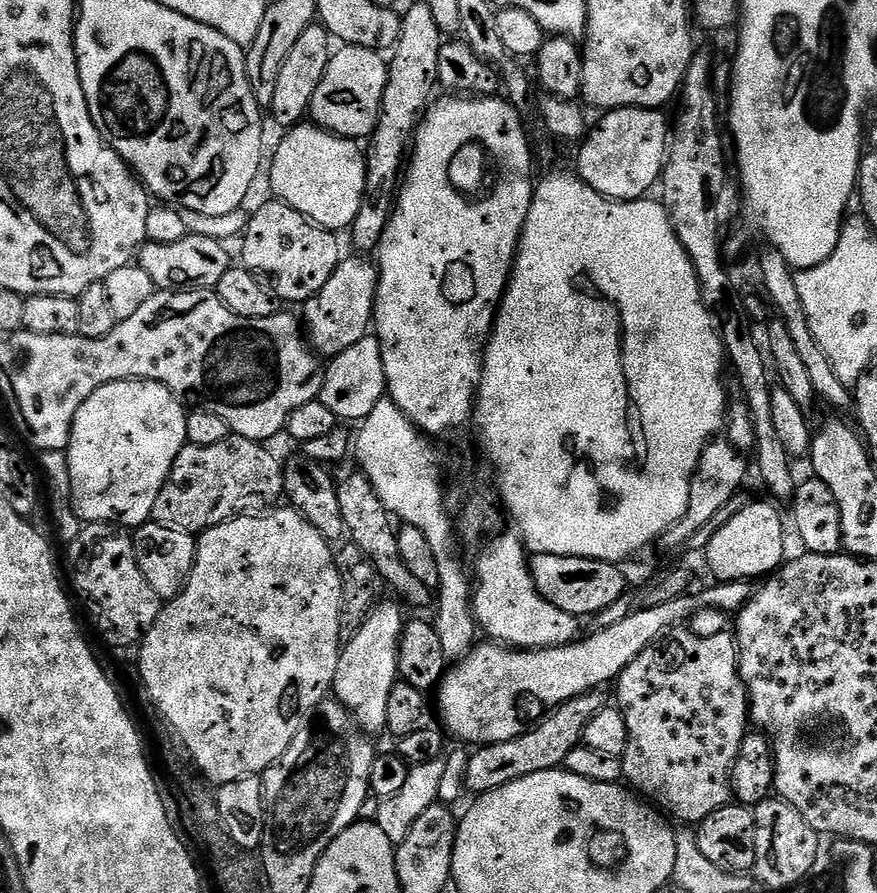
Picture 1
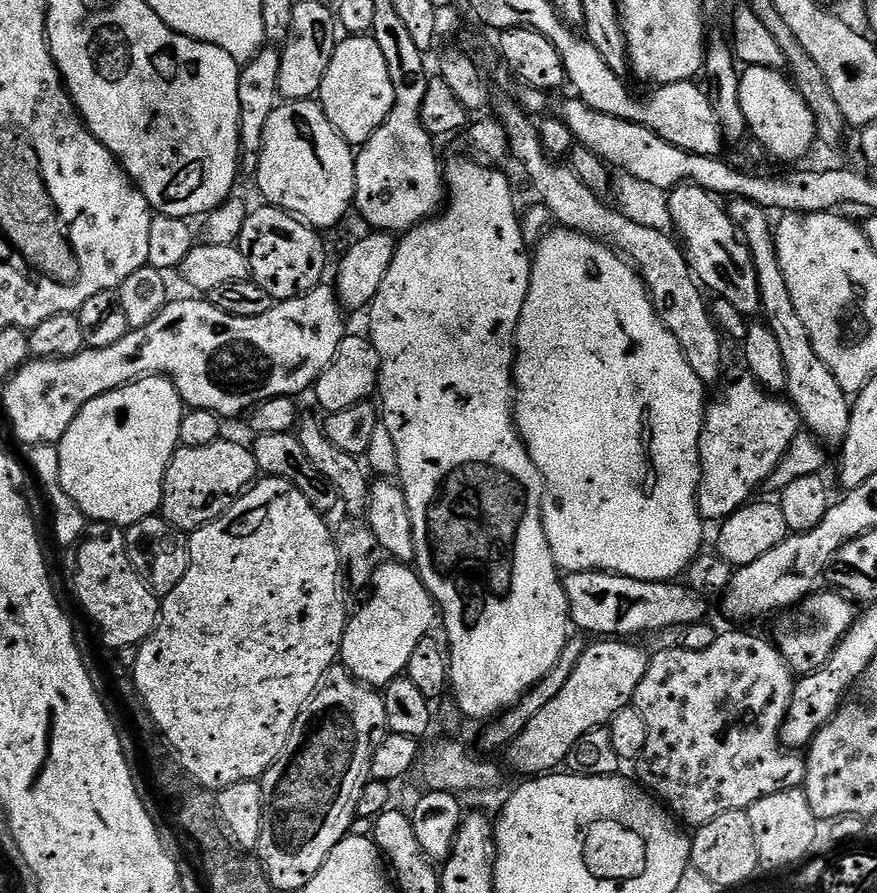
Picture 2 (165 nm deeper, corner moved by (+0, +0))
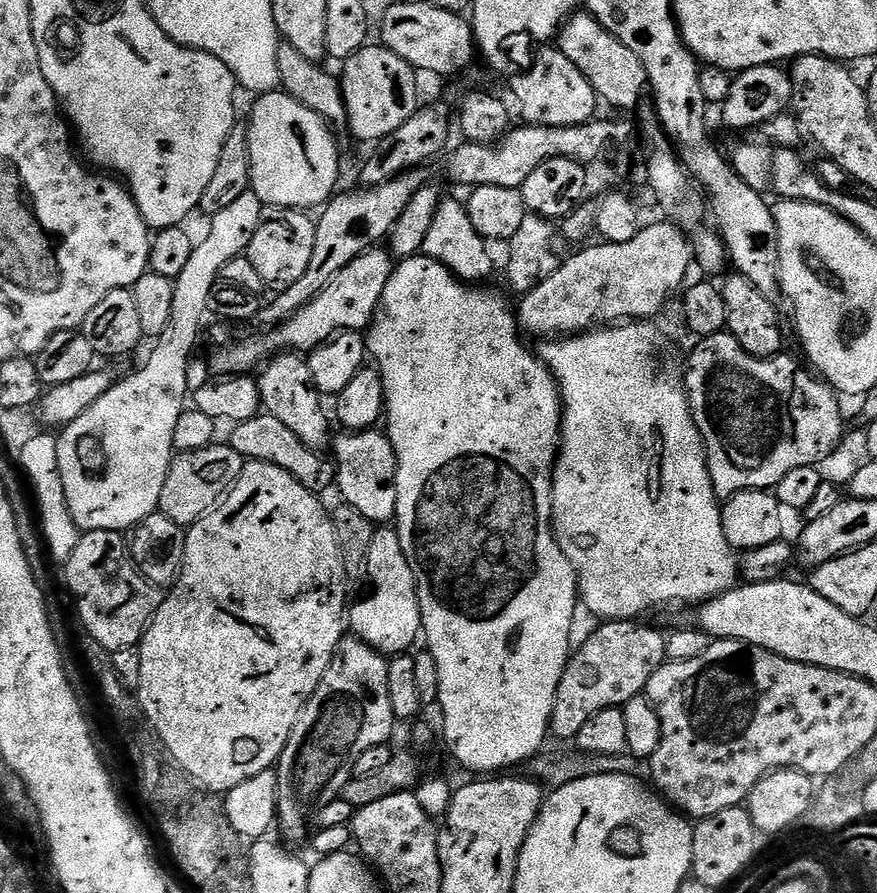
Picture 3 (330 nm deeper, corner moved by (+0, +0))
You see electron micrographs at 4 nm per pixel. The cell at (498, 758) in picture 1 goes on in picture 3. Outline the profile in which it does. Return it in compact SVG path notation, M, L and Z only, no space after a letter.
M610 620L601 623L588 641L571 653L562 682L556 695L556 709L552 715L551 731L568 742L575 741L578 730L604 708L623 708L630 698L647 689L654 670L666 663L665 633L651 628L648 622Z

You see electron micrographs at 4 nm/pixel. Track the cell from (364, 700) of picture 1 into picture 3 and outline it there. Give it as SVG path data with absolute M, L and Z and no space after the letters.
M392 526L377 527L370 542L366 580L372 583L372 593L350 608L350 632L380 652L385 658L407 653L408 648L422 636L424 619L420 613L420 599L416 593L416 579L406 562L400 535Z

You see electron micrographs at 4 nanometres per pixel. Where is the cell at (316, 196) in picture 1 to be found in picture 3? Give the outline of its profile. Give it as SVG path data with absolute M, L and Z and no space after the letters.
M283 90L265 92L252 108L248 116L248 145L250 146L250 191L258 194L265 206L277 204L280 210L319 209L328 203L337 191L336 183L340 180L340 148L336 145L336 136L327 121L310 110L302 102Z

